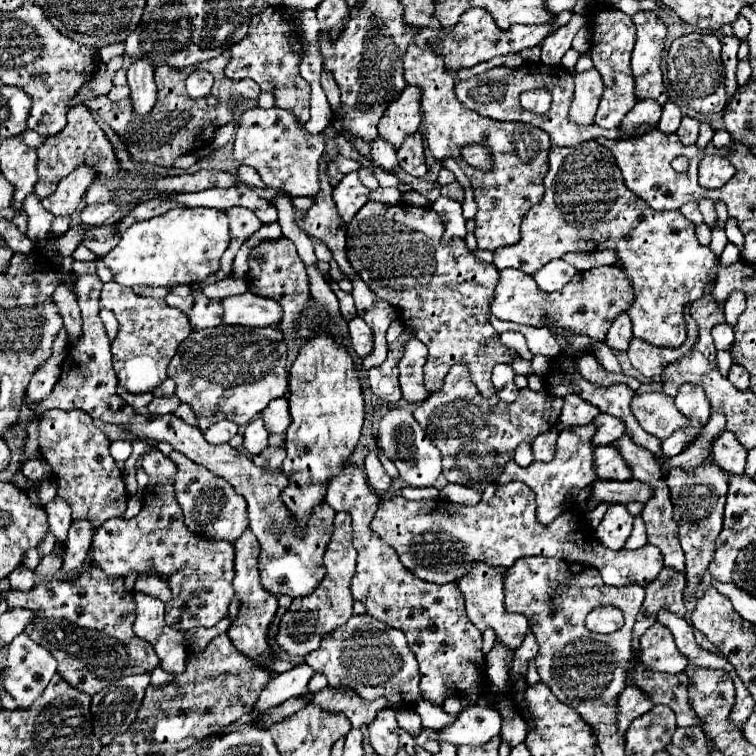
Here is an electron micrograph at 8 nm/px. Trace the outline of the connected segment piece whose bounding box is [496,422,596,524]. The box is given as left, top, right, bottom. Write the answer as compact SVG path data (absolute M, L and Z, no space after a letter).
M590 422L586 426L568 426L568 428L564 428L558 436L558 446L556 446L556 454L554 454L552 462L532 462L530 466L522 468L514 460L510 460L506 464L506 468L502 470L500 478L496 480L496 484L502 486L502 484L508 484L508 482L514 482L514 480L528 484L536 494L538 520L542 524L550 524L558 514L562 514L564 510L570 508L570 502L574 504L578 492L584 486L588 486L596 480L594 446L592 446L594 434L596 434L594 422Z

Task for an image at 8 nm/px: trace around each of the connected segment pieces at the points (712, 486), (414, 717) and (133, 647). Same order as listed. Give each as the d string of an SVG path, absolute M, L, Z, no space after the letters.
M716 462L702 464L692 470L682 468L670 468L666 472L666 482L670 488L670 498L674 504L674 516L678 520L678 538L682 544L682 550L686 554L686 592L694 594L698 588L698 582L704 576L704 570L714 558L716 552L716 538L722 530L722 516L724 516L724 504L728 494L728 480L724 470Z
M400 710L396 712L396 718L398 718L398 726L408 732L412 738L416 738L420 732L422 732L422 720L416 712L412 710Z
M90 564L86 572L72 580L42 580L30 592L6 592L10 608L28 608L34 612L24 634L42 644L58 660L58 674L76 690L94 696L102 688L132 674L144 674L158 668L154 648L134 636L132 624L136 604L132 590L126 590L124 576L108 576L102 568Z

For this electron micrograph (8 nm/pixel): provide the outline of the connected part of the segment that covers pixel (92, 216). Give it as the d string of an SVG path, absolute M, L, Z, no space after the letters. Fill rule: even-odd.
M114 202L86 206L84 212L82 212L82 222L84 222L86 226L100 226L100 224L104 224L116 210L118 210L118 208L116 208Z

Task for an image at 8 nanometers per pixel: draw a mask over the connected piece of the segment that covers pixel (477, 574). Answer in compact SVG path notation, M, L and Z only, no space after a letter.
M474 564L472 572L466 574L460 582L458 588L462 590L466 598L466 612L472 624L484 632L486 628L492 628L496 634L498 644L506 646L508 650L520 648L524 636L528 634L528 620L522 614L508 614L504 608L502 600L502 570L504 568L486 568L486 564Z

